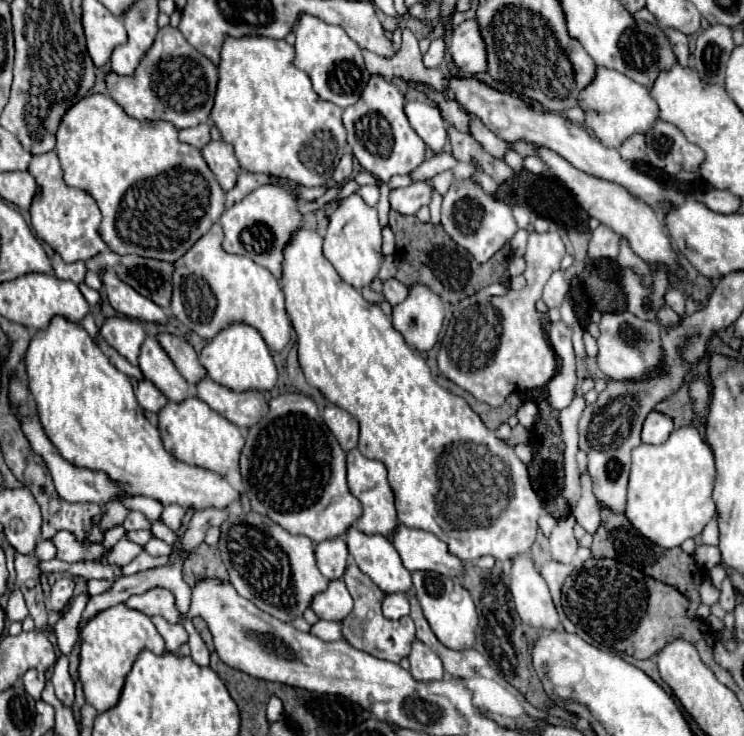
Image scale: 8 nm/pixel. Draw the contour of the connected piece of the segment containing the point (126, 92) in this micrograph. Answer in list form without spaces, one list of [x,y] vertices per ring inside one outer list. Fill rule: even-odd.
[[[163,27],[159,29],[159,35],[151,49],[139,61],[135,73],[121,77],[115,71],[107,71],[105,85],[107,93],[123,107],[129,117],[141,121],[163,119],[173,123],[177,129],[185,129],[209,119],[217,87],[217,67],[211,59],[189,45],[179,29]]]

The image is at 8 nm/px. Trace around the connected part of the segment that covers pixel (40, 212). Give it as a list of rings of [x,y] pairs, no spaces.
[[[49,151],[43,155],[33,155],[29,173],[35,177],[37,187],[39,187],[39,193],[31,205],[31,225],[37,233],[37,237],[41,241],[49,243],[63,257],[65,263],[87,261],[89,257],[95,257],[101,251],[105,251],[107,245],[99,235],[99,225],[101,225],[99,205],[91,197],[89,191],[69,187],[63,181],[63,169],[59,165],[55,151]]]

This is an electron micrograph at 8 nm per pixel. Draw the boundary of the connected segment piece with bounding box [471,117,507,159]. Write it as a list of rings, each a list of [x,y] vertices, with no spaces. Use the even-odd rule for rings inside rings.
[[[471,117],[471,135],[473,135],[473,137],[485,147],[485,151],[491,153],[493,157],[501,159],[501,155],[505,155],[507,143],[505,143],[503,139],[499,139],[493,131],[487,129],[479,117]]]

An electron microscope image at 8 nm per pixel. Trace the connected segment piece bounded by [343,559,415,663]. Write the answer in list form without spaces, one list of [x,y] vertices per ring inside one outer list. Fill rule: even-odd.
[[[349,559],[349,567],[343,575],[345,585],[349,587],[349,593],[355,601],[353,613],[349,615],[349,619],[343,621],[343,639],[347,639],[353,647],[367,651],[379,659],[391,661],[391,663],[399,663],[401,657],[407,657],[411,651],[411,645],[415,641],[415,623],[411,621],[411,617],[401,617],[399,621],[391,621],[387,617],[383,617],[381,613],[381,589],[353,563],[353,559]]]

